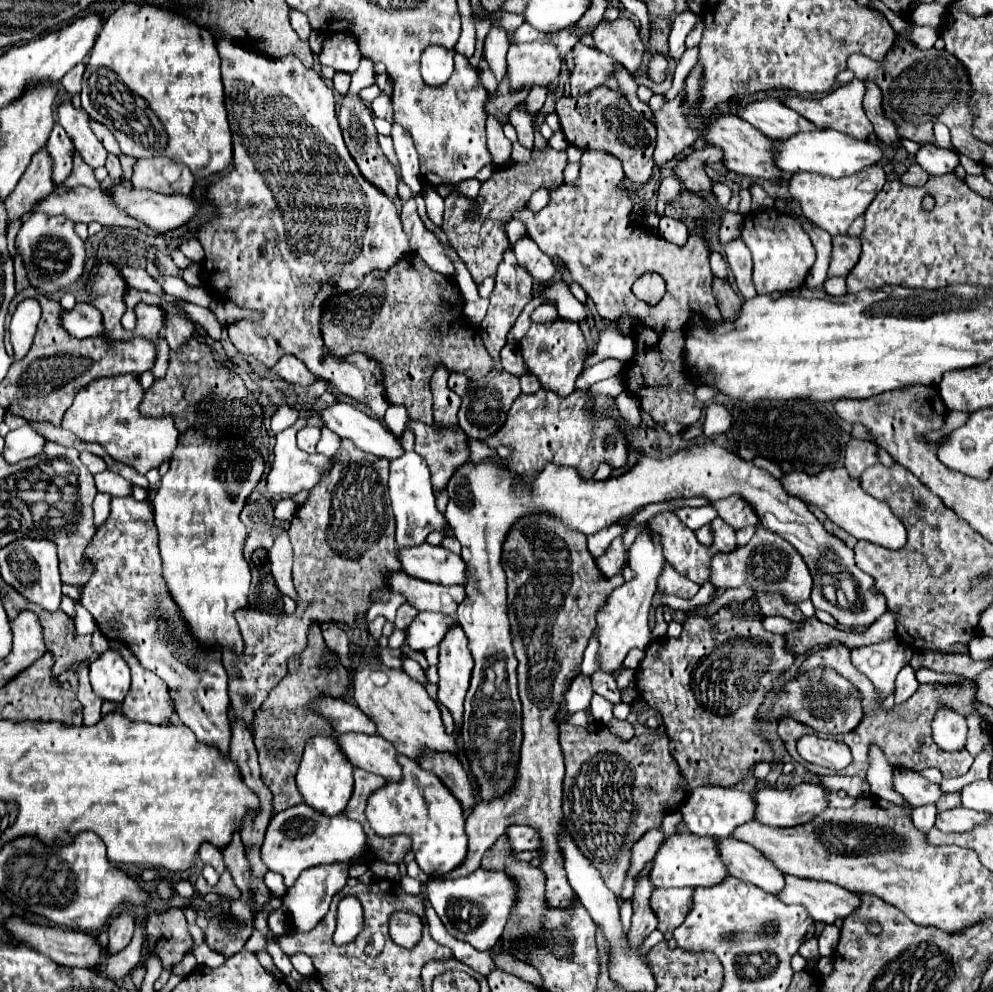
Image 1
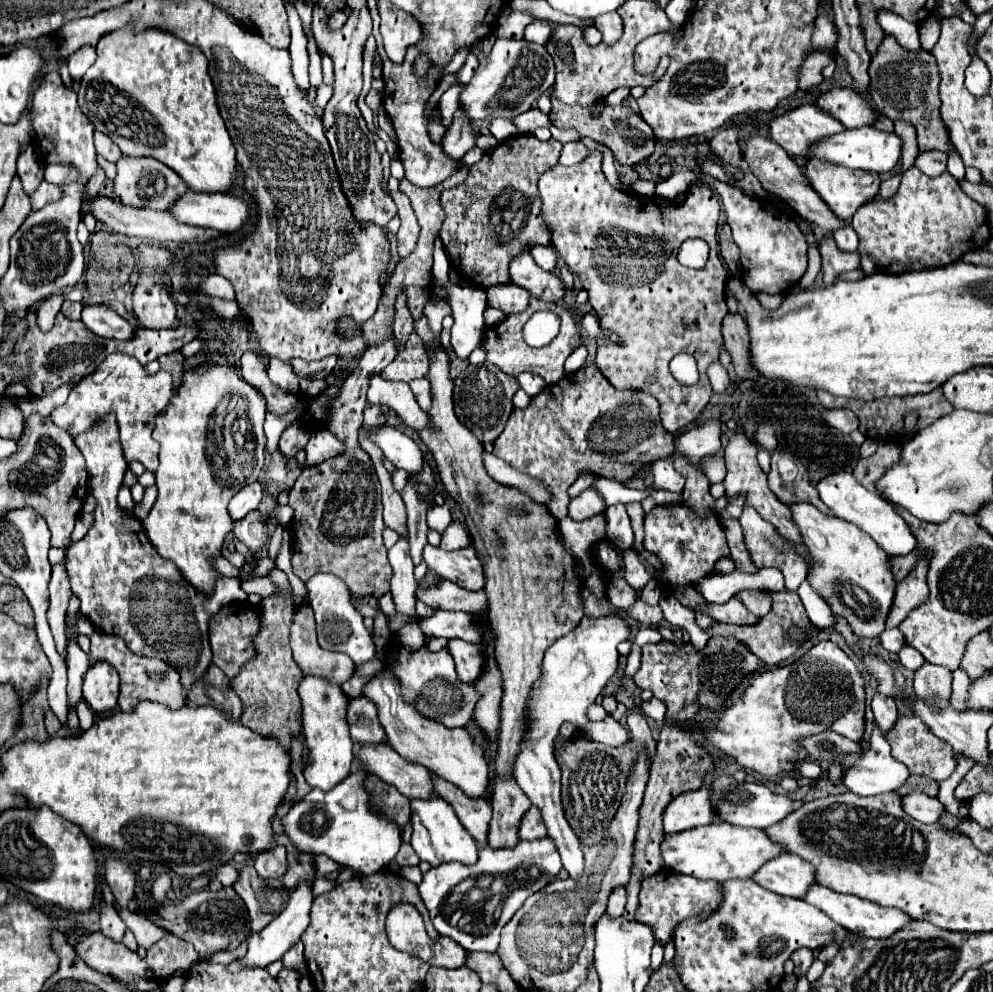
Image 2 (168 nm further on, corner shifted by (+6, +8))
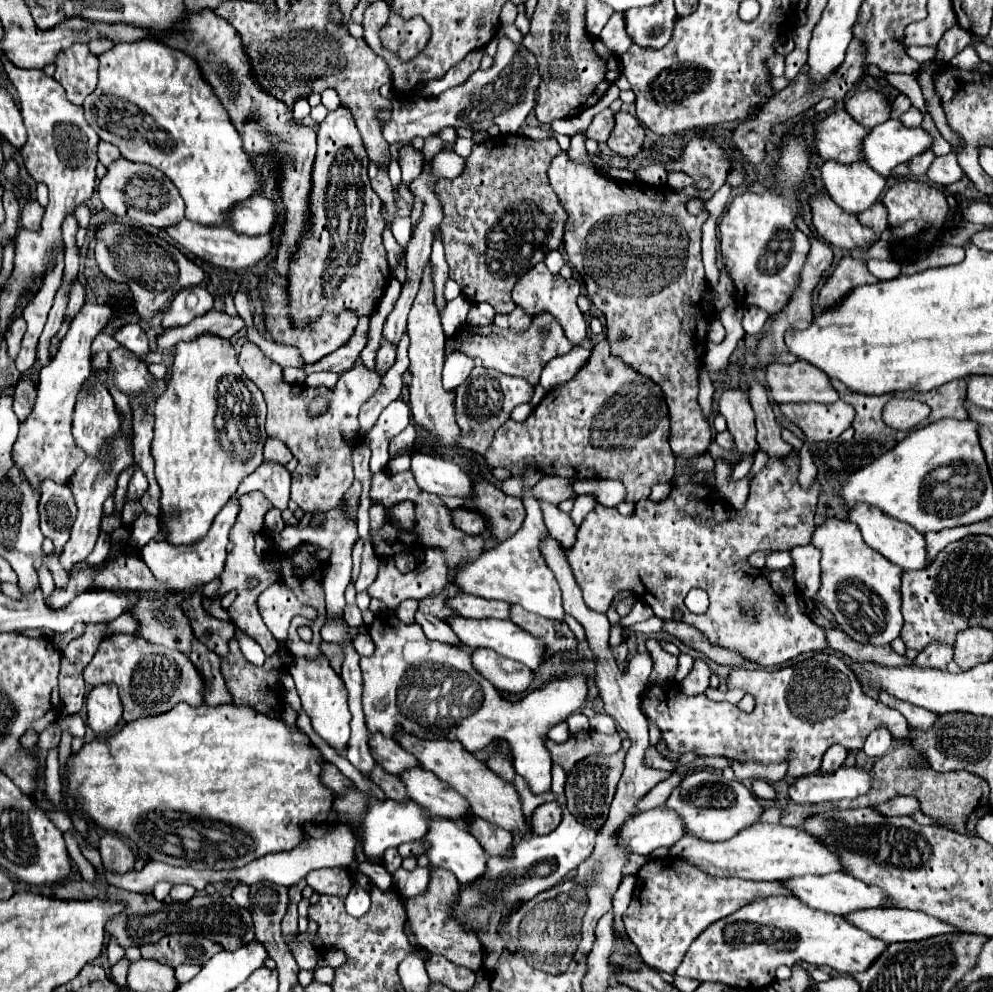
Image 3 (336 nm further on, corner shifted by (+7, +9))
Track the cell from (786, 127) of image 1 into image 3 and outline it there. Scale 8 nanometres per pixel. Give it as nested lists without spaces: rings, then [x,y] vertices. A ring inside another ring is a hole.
[[[836,110],[816,124],[814,142],[824,160],[838,160],[842,164],[860,162],[860,146],[868,128],[854,122],[846,110]]]

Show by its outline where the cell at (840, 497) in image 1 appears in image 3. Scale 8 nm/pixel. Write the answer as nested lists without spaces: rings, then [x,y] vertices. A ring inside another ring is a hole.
[[[858,506],[854,514],[848,514],[850,522],[856,522],[864,542],[878,550],[884,558],[888,558],[892,564],[900,566],[902,570],[924,570],[928,566],[928,556],[926,556],[926,544],[924,544],[924,534],[914,530],[906,522],[894,522],[892,518],[886,518],[886,514],[878,514],[878,510],[866,510],[866,506]]]

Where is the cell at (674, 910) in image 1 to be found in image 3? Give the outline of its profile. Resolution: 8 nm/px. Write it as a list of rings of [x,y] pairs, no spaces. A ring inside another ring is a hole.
[[[668,856],[646,862],[638,872],[632,902],[624,912],[624,928],[642,960],[660,972],[674,974],[692,940],[710,924],[734,914],[742,906],[770,896],[792,896],[780,882],[754,882],[742,878],[710,876],[682,858]]]

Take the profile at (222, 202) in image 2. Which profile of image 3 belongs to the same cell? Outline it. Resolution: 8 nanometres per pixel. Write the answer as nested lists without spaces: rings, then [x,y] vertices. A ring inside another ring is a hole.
[[[254,194],[254,198],[248,198],[246,202],[240,202],[240,206],[234,208],[234,228],[240,234],[268,234],[278,222],[278,210],[276,204],[262,196]]]

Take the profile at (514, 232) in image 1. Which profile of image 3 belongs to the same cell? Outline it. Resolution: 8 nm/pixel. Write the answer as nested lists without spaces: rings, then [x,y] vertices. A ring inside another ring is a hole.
[[[552,250],[548,256],[546,256],[546,266],[550,268],[550,272],[560,272],[560,268],[562,268],[562,264],[564,264],[564,260],[562,260],[562,254],[558,252],[558,250]]]

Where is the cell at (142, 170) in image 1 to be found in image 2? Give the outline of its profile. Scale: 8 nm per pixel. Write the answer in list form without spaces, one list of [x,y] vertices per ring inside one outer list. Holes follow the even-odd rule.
[[[123,155],[117,161],[115,197],[127,205],[165,211],[185,191],[187,191],[185,181],[171,167],[167,167],[165,163],[159,163],[153,157],[127,157],[127,155]]]

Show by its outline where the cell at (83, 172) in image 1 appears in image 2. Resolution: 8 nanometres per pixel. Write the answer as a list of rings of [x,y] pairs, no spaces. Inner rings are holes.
[[[41,181],[41,185],[37,187],[35,195],[31,195],[33,209],[41,209],[41,207],[45,207],[47,203],[57,201],[57,199],[61,199],[61,195],[63,195],[63,189],[61,189],[59,185],[53,185],[53,183]]]

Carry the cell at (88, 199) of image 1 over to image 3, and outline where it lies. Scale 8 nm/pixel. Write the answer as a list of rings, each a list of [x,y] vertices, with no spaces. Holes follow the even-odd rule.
[[[182,220],[178,226],[166,230],[170,238],[174,238],[182,248],[190,250],[192,254],[196,254],[198,258],[214,264],[214,266],[220,266],[220,268],[226,268],[226,270],[248,270],[252,266],[256,266],[258,262],[262,262],[266,258],[266,254],[270,252],[274,240],[272,236],[246,236],[246,234],[238,234],[234,232],[230,226],[216,226],[216,228],[210,228],[210,226],[198,226],[190,220]]]

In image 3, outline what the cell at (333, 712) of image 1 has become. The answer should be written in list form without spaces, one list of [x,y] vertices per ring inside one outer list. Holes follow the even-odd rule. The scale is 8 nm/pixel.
[[[372,734],[370,748],[372,748],[376,764],[380,764],[392,776],[400,776],[402,772],[420,766],[414,754],[406,752],[396,740],[382,738],[380,734]]]

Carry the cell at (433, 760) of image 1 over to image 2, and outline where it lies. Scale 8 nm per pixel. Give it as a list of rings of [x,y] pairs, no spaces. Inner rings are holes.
[[[431,773],[431,781],[435,791],[439,793],[439,797],[443,797],[447,803],[453,805],[461,825],[473,835],[473,839],[477,839],[481,845],[485,845],[487,841],[487,827],[491,821],[491,805],[485,803],[485,799],[479,797],[467,797],[459,787],[455,787],[453,783],[445,781],[443,777]]]

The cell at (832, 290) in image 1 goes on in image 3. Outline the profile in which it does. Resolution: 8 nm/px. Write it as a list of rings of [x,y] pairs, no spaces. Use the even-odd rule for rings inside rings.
[[[870,260],[870,272],[878,278],[878,280],[894,280],[900,276],[900,264],[894,260]]]

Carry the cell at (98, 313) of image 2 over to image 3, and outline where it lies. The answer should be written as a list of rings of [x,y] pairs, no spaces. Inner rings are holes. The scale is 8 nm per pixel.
[[[128,324],[120,330],[116,330],[114,338],[128,350],[132,350],[136,356],[142,356],[142,354],[148,354],[150,352],[150,346],[148,346],[148,338],[144,334],[144,330],[138,326],[138,324]]]

